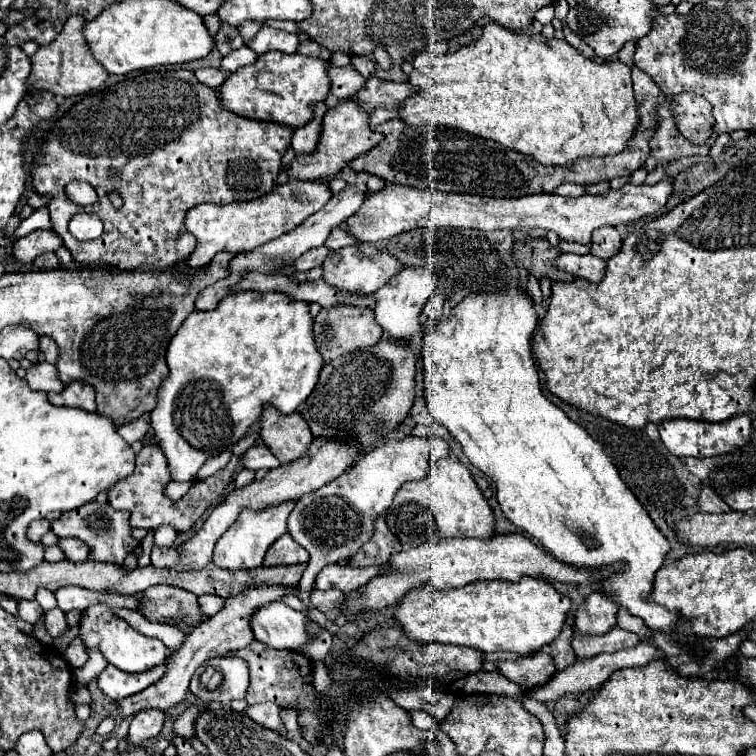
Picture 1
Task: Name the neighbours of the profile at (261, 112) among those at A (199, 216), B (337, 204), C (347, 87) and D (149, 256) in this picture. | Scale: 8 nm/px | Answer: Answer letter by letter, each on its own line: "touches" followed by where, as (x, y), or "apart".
A: apart
B: apart
C: touches (328, 77)
D: touches (249, 118)

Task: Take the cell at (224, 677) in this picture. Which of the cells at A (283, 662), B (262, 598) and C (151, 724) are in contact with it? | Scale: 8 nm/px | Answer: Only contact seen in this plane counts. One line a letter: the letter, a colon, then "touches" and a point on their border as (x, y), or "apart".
A: touches (247, 668)
B: touches (197, 667)
C: apart

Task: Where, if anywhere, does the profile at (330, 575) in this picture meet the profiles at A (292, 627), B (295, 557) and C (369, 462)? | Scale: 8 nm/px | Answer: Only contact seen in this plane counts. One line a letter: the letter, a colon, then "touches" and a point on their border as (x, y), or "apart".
A: apart
B: apart
C: touches (321, 569)

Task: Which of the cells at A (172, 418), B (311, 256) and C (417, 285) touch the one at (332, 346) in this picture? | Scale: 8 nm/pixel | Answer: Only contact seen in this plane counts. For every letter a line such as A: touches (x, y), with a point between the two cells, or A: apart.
A: touches (315, 342)
B: apart
C: touches (377, 322)

